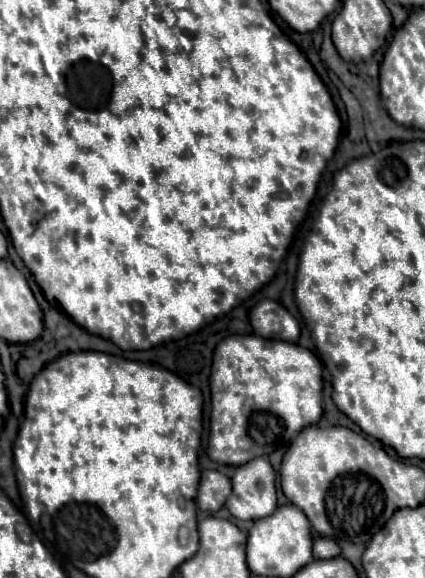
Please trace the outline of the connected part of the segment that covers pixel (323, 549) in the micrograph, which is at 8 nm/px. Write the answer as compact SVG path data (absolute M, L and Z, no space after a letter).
M327 537L317 539L313 545L313 557L315 559L333 559L339 553L341 553L341 547L333 539L327 539Z

